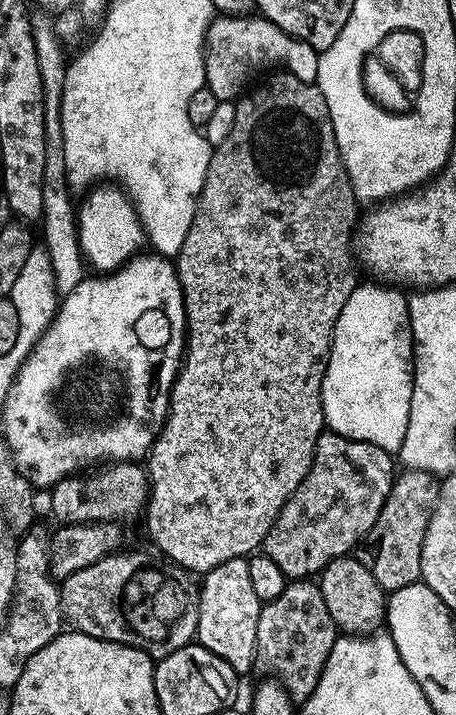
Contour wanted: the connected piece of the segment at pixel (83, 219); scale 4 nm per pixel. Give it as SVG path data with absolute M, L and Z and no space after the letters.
M96 186L83 197L84 205L78 208L78 225L80 250L83 259L89 269L100 274L111 274L116 269L127 264L133 256L141 251L140 247L145 247L146 233L144 223L140 221L140 215L136 213L136 205L128 197L127 192L119 186Z

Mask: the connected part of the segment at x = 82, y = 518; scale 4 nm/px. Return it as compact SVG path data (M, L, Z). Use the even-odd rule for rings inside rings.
M112 462L99 470L61 480L50 492L52 512L60 519L61 525L125 522L145 511L149 487L148 473L139 463Z

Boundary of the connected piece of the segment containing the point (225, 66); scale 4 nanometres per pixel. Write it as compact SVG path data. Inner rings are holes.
M220 14L209 26L206 37L206 87L221 98L239 97L242 90L249 87L248 79L255 72L267 73L271 64L280 64L276 66L283 71L294 72L298 78L315 82L319 56L315 48L282 32L277 24L267 23L259 14L247 18Z

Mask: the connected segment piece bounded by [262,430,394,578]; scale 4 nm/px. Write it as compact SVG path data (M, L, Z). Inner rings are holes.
M331 430L321 432L310 470L286 506L282 506L274 526L270 526L262 545L263 555L274 558L274 562L278 562L289 578L315 577L324 571L330 561L337 560L339 556L348 556L351 548L356 543L357 547L378 522L382 506L392 489L392 460L389 452L370 442L346 438Z

